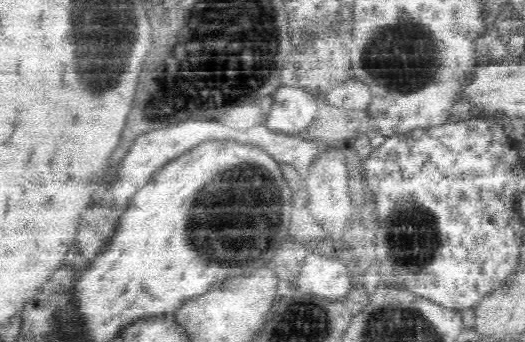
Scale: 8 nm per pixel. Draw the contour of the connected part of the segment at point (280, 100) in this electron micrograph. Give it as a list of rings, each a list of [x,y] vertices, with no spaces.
[[[300,88],[279,89],[263,124],[274,132],[302,135],[317,117],[317,100]]]

